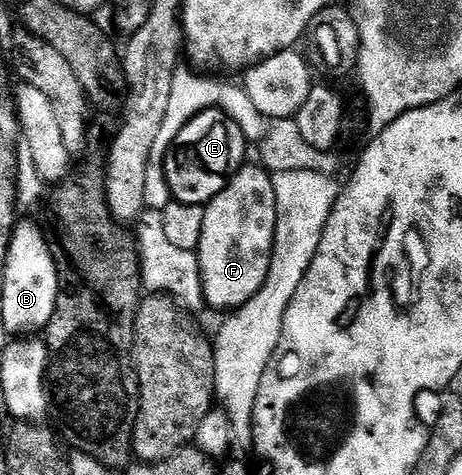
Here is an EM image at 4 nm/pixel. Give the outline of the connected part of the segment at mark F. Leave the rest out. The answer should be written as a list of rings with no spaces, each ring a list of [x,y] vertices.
[[[244,164],[210,202],[204,212],[204,232],[196,251],[202,277],[202,296],[207,307],[233,312],[264,284],[272,264],[276,236],[276,188],[269,170]]]

